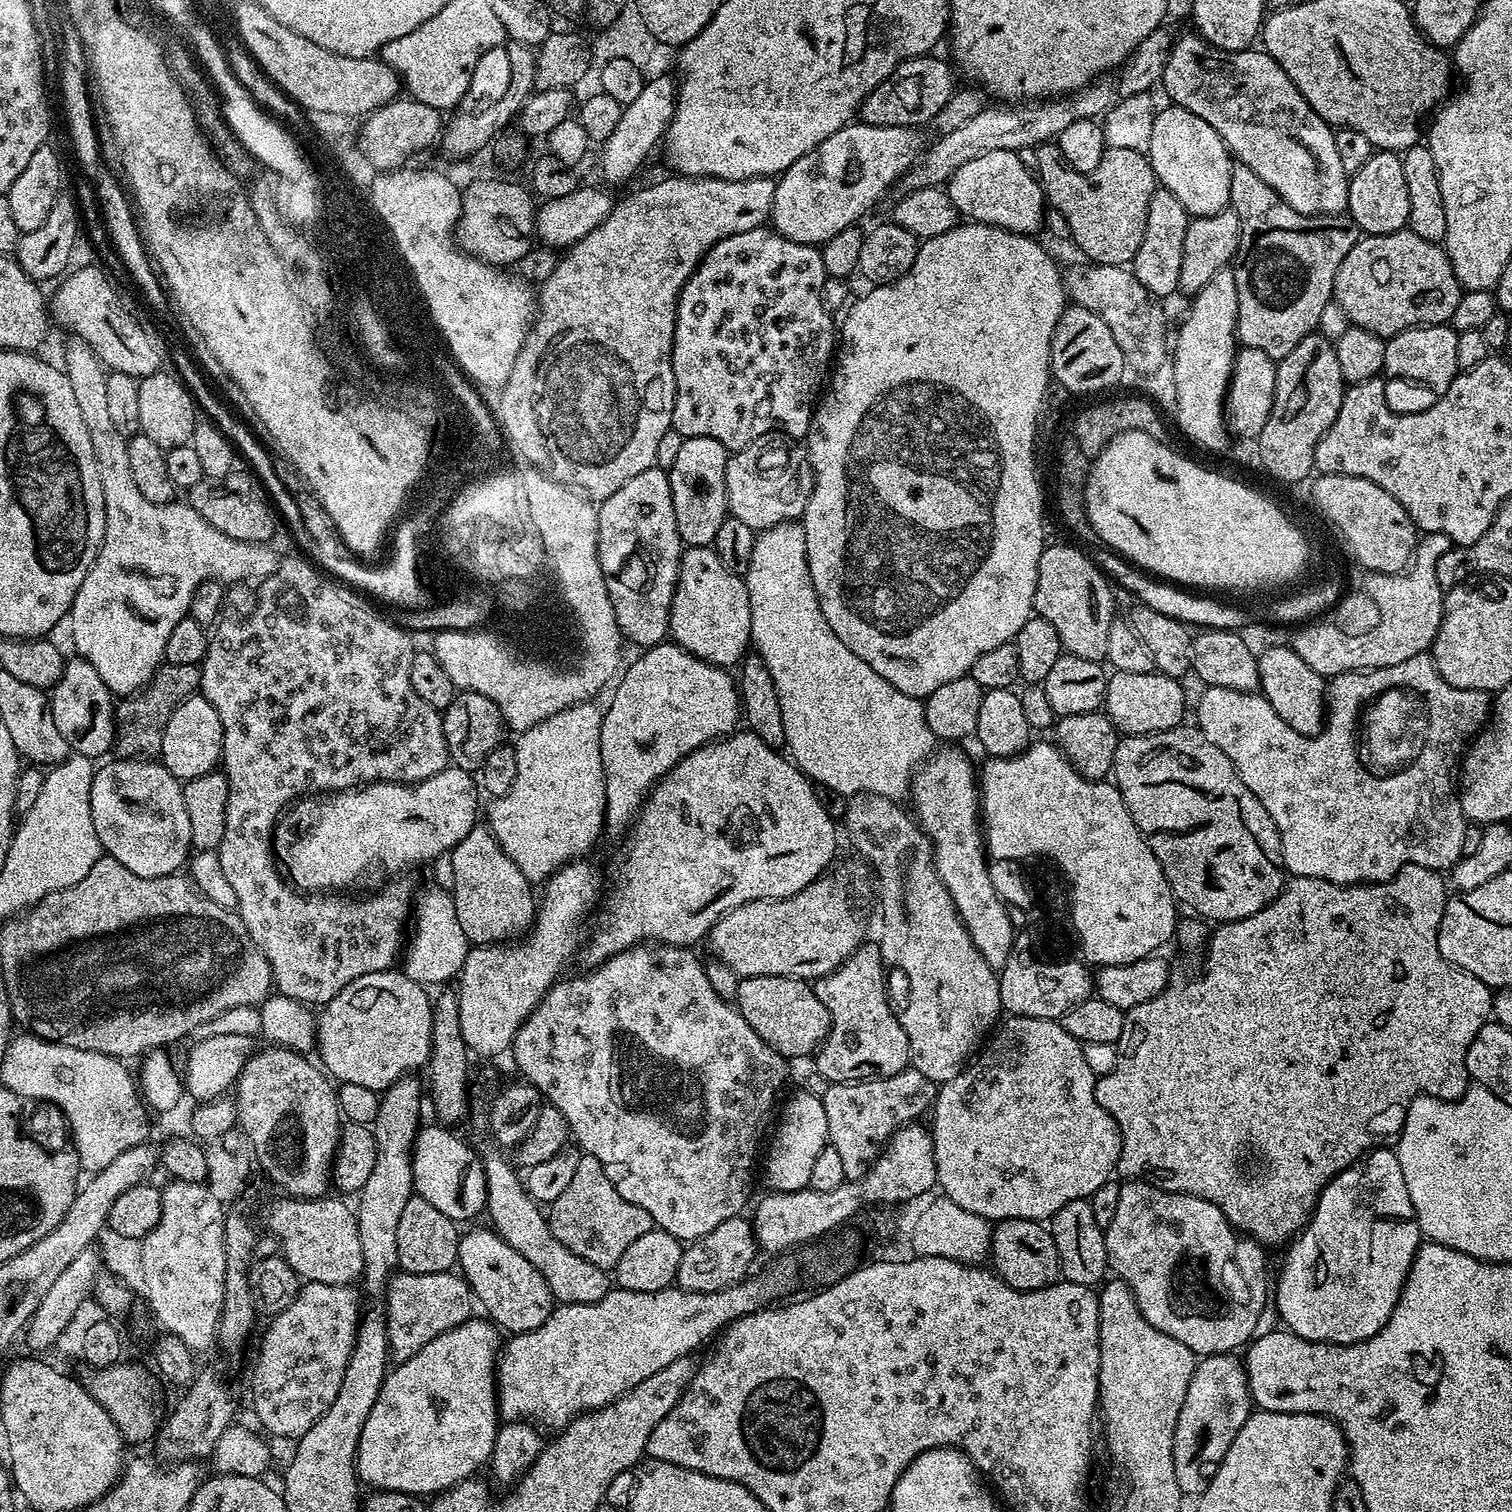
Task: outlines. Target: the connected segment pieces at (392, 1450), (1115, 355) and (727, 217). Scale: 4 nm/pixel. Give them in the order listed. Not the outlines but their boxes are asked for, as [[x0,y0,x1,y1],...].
[[356,1319,502,1498],[1051,304,1124,393],[498,174,776,502]]

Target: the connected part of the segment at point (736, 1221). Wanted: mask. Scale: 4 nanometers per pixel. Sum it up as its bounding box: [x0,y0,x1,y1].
[676,1215,758,1292]

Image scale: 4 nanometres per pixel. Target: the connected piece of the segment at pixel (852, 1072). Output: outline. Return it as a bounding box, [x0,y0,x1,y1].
[814,942,909,1084]

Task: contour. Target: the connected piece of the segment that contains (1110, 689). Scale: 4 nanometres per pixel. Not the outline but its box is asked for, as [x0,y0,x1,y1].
[1103,670,1185,736]

